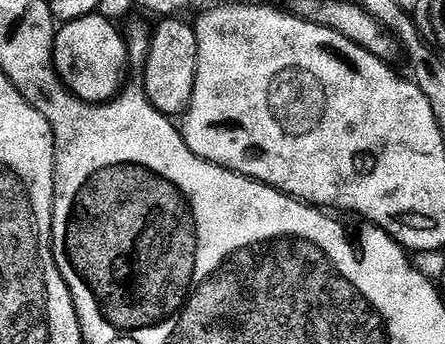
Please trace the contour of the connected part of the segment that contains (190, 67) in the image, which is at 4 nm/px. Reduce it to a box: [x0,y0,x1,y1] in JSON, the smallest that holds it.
[145,16,197,116]

